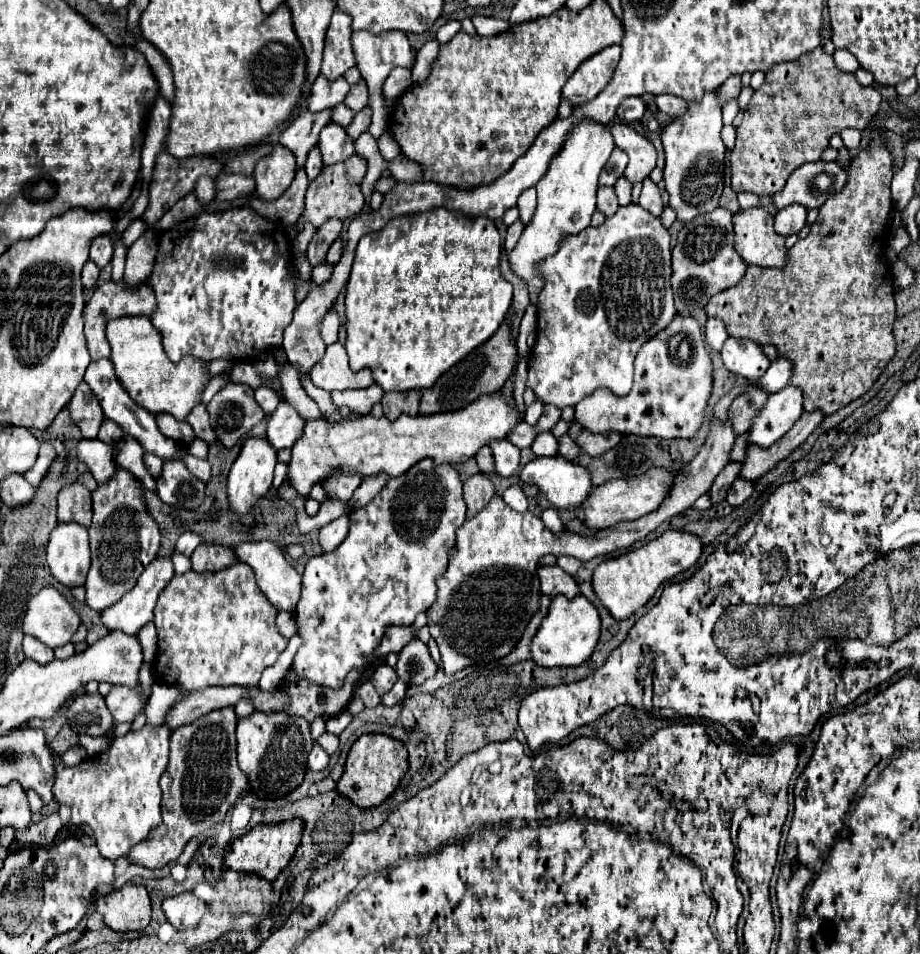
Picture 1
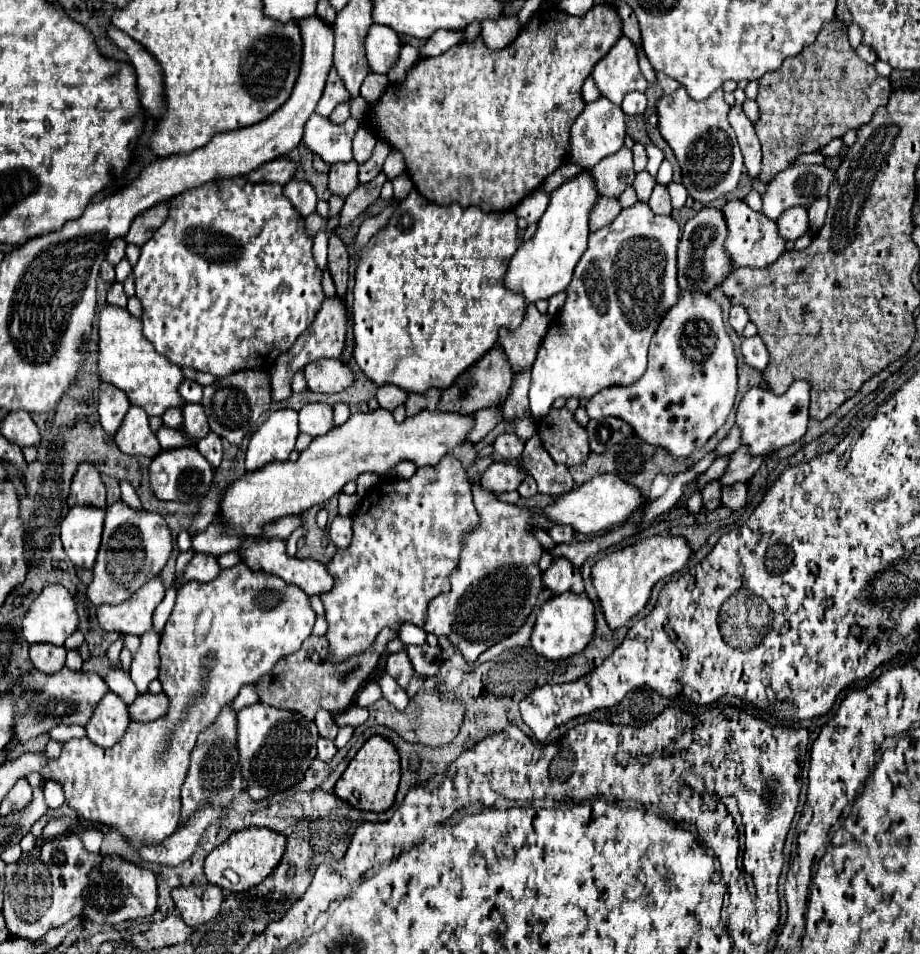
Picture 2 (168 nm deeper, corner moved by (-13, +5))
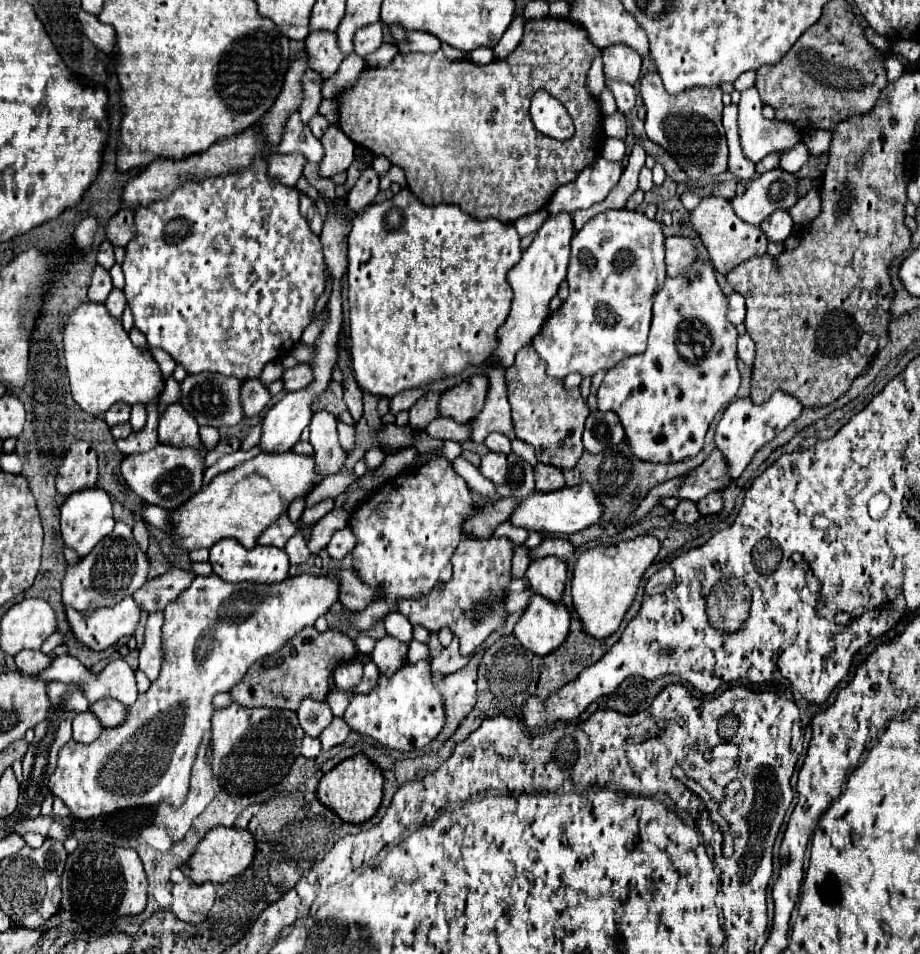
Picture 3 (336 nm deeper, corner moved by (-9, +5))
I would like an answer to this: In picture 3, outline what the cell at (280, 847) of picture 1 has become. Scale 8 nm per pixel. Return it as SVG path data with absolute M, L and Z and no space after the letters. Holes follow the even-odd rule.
M218 826L218 828L212 828L204 836L204 840L198 844L196 852L192 854L192 858L182 866L182 872L188 878L192 878L196 884L202 884L202 882L222 884L222 882L246 872L252 866L254 856L256 856L256 842L250 832L240 830L240 828Z

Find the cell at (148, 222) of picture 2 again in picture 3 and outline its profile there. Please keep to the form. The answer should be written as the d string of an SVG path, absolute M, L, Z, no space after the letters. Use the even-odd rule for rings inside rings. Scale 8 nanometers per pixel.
M130 208L118 210L106 224L106 238L114 246L126 246L136 236L134 212Z

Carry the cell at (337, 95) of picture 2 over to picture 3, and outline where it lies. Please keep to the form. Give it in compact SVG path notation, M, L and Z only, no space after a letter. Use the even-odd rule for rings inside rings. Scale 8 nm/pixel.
M308 70L304 74L304 102L302 102L302 110L300 110L300 116L304 122L310 122L312 116L318 114L318 108L322 104L322 84L324 84L324 78L316 72L316 70Z

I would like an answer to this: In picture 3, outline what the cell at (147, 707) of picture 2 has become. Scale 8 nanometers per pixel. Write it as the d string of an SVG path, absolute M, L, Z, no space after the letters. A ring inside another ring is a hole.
M118 700L94 702L94 704L90 704L90 710L94 710L102 718L102 724L108 726L108 728L110 726L120 726L128 716L128 708Z

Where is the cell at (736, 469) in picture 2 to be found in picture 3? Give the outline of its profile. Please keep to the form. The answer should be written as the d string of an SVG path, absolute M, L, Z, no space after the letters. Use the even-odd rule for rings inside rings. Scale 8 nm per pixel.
M716 448L704 462L702 466L698 466L692 476L688 478L688 482L684 484L684 488L676 494L680 500L692 500L698 502L702 500L708 492L712 490L724 490L730 484L730 476L728 476L728 464L722 456L722 452Z

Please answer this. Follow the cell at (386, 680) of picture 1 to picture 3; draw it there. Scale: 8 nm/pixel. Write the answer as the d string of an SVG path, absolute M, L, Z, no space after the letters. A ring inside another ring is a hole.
M384 636L376 642L376 648L370 656L384 676L394 676L406 664L406 650L408 646L404 642L392 636Z

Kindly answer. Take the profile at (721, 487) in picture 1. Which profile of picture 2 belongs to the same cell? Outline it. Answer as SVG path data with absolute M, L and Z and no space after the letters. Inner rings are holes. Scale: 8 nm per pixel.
M716 480L704 486L702 490L702 508L704 510L716 510L720 506L720 490L722 486Z

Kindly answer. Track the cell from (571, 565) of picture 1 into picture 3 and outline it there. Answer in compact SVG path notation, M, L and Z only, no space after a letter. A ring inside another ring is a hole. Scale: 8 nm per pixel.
M510 522L500 524L500 526L494 530L494 534L496 534L496 536L506 536L506 538L510 538L510 540L516 542L516 544L522 544L522 542L528 538L528 530L526 530L526 528L518 528L518 526L510 524Z

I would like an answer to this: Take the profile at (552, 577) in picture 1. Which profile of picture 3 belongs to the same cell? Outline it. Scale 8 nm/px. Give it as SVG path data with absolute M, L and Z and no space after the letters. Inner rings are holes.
M546 556L546 558L536 558L528 566L526 578L530 580L530 588L534 594L542 594L552 602L560 602L568 572L566 572L566 564L560 558Z

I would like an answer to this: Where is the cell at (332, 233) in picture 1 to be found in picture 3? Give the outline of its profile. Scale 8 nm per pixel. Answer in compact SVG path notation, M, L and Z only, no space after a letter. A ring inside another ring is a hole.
M368 168L362 172L358 182L350 190L346 198L346 208L352 212L362 212L366 206L374 202L376 194L378 194L378 174L374 172L374 168Z

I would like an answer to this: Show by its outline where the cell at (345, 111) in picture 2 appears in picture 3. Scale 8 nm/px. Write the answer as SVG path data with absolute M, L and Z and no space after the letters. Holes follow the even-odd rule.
M316 114L308 126L310 126L310 130L312 130L312 134L314 134L316 138L322 138L322 136L324 136L324 130L330 126L330 122L328 122L322 114Z

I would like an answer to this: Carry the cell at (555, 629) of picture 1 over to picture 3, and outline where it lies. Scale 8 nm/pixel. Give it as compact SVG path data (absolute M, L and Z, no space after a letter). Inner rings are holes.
M534 594L524 616L514 626L514 636L530 652L546 656L566 642L570 624L572 616L566 604L556 604L540 594Z

